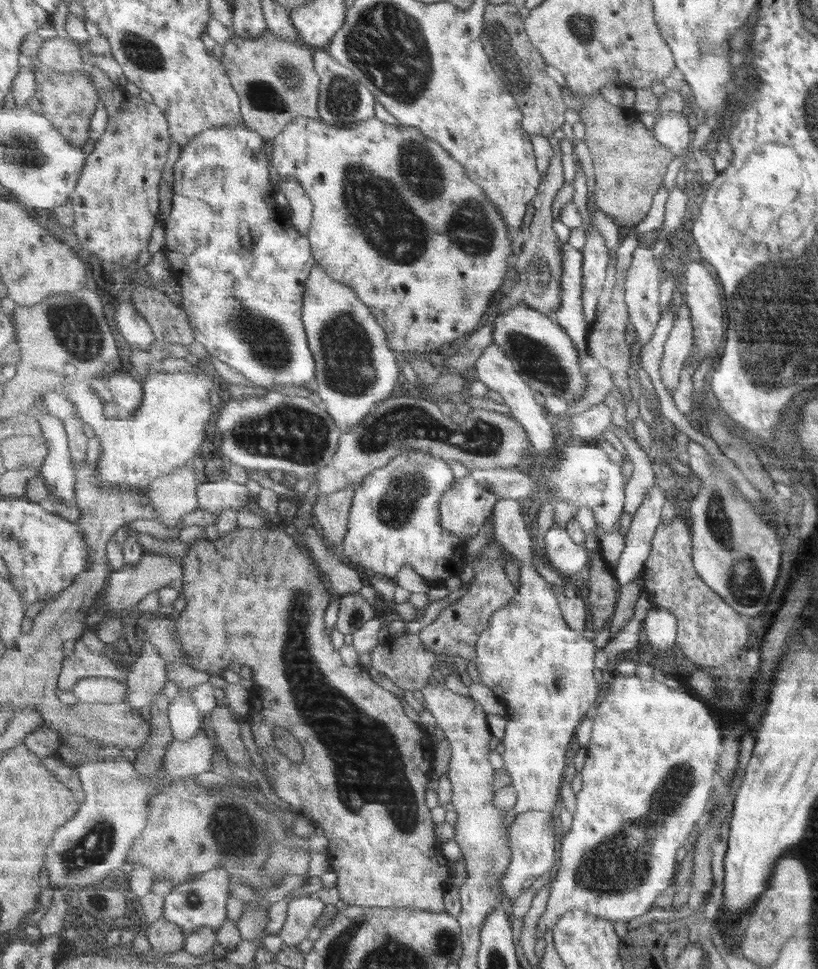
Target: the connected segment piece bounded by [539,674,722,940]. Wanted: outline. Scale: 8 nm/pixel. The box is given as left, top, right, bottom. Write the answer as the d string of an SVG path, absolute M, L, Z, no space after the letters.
M618 674L608 691L606 698L601 702L594 720L593 736L588 746L589 755L585 769L583 770L583 790L577 795L578 812L575 814L573 829L570 833L562 833L562 840L559 845L560 862L556 869L558 871L552 882L551 899L548 910L542 915L539 926L539 940L544 940L546 932L556 930L559 922L565 914L573 910L583 910L618 922L618 920L630 921L634 918L644 916L652 906L656 905L656 900L676 884L679 869L678 852L680 848L690 846L690 838L696 836L698 830L703 825L704 814L708 808L710 792L712 792L712 778L716 774L718 766L718 756L722 748L721 730L718 730L714 718L710 716L708 708L704 706L705 700L700 700L690 691L679 691L672 689L667 683L660 682L654 678L642 680L638 676L625 676Z

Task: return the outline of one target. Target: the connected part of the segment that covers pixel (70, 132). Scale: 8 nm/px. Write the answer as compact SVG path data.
M41 64L35 67L36 84L38 90L36 97L41 100L40 111L46 115L63 135L75 145L80 147L90 142L92 138L92 120L98 112L100 92L94 84L94 76L88 71L80 69L73 73L61 73L51 66Z

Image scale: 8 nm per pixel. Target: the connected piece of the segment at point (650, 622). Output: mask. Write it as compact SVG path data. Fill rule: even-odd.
M650 605L649 615L645 620L647 638L656 650L671 652L679 637L678 617L660 605Z

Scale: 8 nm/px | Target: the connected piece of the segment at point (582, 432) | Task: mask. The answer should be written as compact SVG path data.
M605 403L599 404L582 414L573 414L569 418L570 430L586 442L598 443L602 434L609 430L614 422L612 408Z

